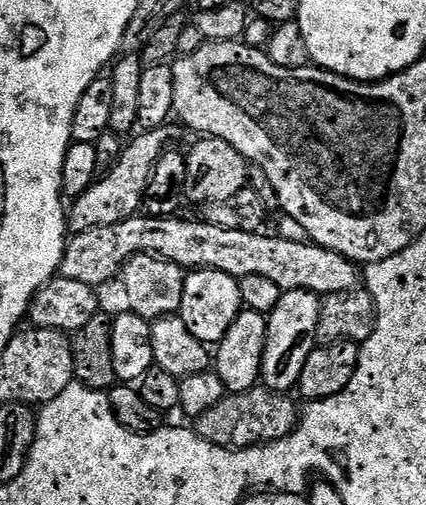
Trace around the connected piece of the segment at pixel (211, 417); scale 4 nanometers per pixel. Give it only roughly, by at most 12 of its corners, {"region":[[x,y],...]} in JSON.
{"region":[[227,393],[197,415],[203,443],[231,451],[289,439],[293,397]]}

